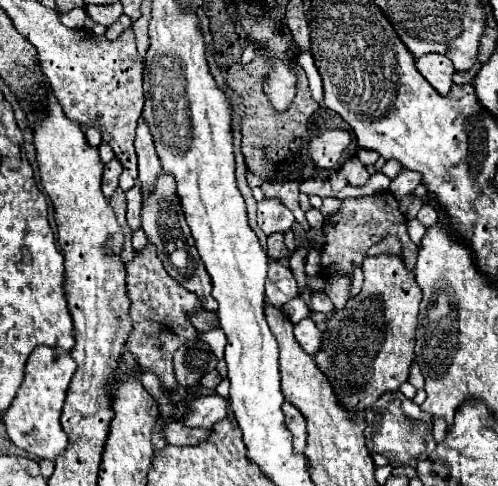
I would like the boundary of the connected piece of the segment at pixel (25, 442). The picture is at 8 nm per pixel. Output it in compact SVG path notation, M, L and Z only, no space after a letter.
M56 346L34 348L32 356L26 362L24 382L18 388L12 406L2 416L6 434L18 448L46 460L56 460L58 454L62 454L62 450L66 448L66 434L60 426L60 414L74 370L76 364L68 352L62 352Z

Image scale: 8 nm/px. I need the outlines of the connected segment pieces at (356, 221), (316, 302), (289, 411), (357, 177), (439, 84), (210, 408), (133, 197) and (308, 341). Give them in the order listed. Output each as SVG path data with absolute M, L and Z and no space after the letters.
M380 192L372 194L366 198L348 198L342 200L340 210L326 218L324 222L324 234L326 234L326 244L320 252L320 276L332 278L334 274L346 274L350 276L356 266L362 266L362 260L366 258L366 252L370 246L378 244L384 236L396 234L402 240L402 258L410 270L414 270L416 256L418 256L418 246L410 240L408 230L406 230L406 218L398 208L396 198L390 192Z
M320 292L320 294L314 294L314 296L312 296L312 300L310 300L310 308L312 308L312 310L316 310L316 312L324 312L324 314L330 314L330 312L334 310L332 302L328 300L328 296L326 296L324 292Z
M288 402L282 404L282 412L284 412L284 422L286 422L288 430L294 436L294 448L296 448L296 452L302 452L304 450L304 444L306 444L306 434L308 434L306 432L306 420L300 414L300 410L294 408Z
M358 156L350 158L350 160L340 168L340 172L344 174L344 178L346 178L352 186L362 186L362 184L366 184L366 180L370 178L366 166L358 160Z
M424 54L416 60L416 68L438 94L444 96L450 92L454 68L444 54Z
M210 394L210 396L198 396L192 402L192 410L190 414L184 418L182 424L188 424L190 428L200 426L200 428L208 428L214 422L226 418L228 414L228 400L218 396L218 394Z
M134 184L128 192L126 192L126 198L128 198L128 226L132 230L138 230L142 224L140 224L140 210L142 210L142 196L140 196L140 186Z
M304 318L294 326L294 336L302 350L310 356L316 356L322 346L322 332L316 328L312 318Z

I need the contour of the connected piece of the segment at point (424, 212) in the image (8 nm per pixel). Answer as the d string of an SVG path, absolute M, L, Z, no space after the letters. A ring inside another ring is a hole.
M424 204L422 210L418 212L418 220L420 220L426 228L430 228L430 226L438 220L438 212L436 212L436 208L430 206L430 204Z

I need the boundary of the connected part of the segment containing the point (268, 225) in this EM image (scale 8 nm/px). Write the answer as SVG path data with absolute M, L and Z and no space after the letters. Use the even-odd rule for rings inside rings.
M264 198L258 202L258 226L260 230L270 236L274 232L286 232L294 224L294 214L274 198Z

